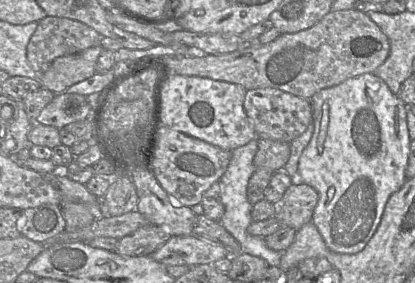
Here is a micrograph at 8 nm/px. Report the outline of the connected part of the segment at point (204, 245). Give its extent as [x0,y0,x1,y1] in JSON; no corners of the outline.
[150,235,231,267]

